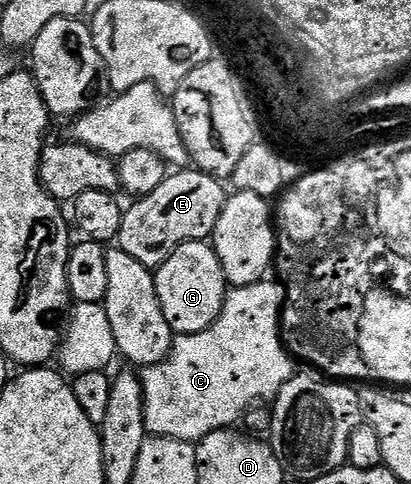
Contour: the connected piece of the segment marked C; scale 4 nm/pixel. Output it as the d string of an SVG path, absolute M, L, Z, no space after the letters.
M265 278L257 284L232 288L224 299L222 314L209 328L189 336L177 335L168 357L143 369L140 381L144 391L144 417L151 435L199 442L218 430L239 425L253 408L275 401L282 386L292 380L294 360L282 339L284 290L273 280Z

